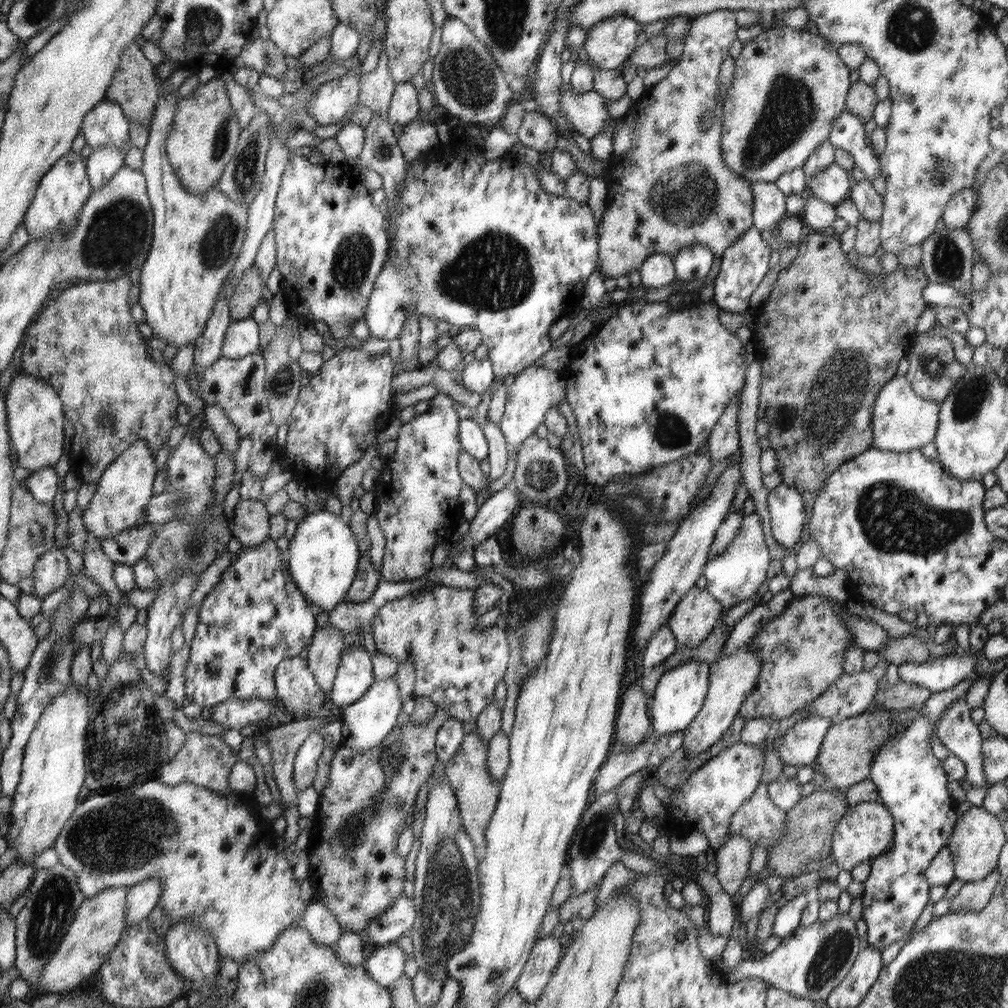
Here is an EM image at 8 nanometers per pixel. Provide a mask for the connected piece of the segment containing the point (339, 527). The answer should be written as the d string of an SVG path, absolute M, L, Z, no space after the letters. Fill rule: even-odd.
M321 509L302 518L289 543L288 572L292 573L292 581L312 605L329 614L344 601L359 570L360 550L350 526L340 516Z

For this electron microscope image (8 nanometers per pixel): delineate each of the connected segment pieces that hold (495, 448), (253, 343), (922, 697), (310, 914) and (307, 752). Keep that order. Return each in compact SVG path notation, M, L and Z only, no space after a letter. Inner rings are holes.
M489 419L482 425L483 432L489 444L488 464L490 465L490 480L498 480L504 475L507 468L510 446L500 431L499 424Z
M252 318L231 321L227 328L226 340L223 341L223 356L239 359L247 357L260 348L258 324Z
M899 680L885 690L878 689L873 704L882 706L882 710L921 709L928 698L932 697L932 693L928 688L916 685L916 683Z
M310 901L302 917L303 926L308 930L315 944L332 947L342 937L343 932L339 923L321 901Z
M322 732L310 734L306 741L300 745L294 760L294 781L296 790L308 788L313 785L317 774L317 766L324 746L325 735Z

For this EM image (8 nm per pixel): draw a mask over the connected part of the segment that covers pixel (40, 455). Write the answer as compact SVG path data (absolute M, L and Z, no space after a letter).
M21 371L15 375L14 381L11 382L7 404L11 414L11 438L13 439L13 446L18 452L17 461L20 467L28 469L32 473L40 470L40 468L46 469L46 466L49 468L54 467L54 464L58 462L58 458L64 454L64 412L62 412L63 402L59 392L48 381L44 381L38 375Z

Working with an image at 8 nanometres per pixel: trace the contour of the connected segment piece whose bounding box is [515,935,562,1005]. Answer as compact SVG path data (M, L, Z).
M546 936L535 943L530 960L515 986L524 1000L532 1002L532 1005L539 1000L552 974L555 974L558 968L560 958L562 958L562 944L553 936Z

